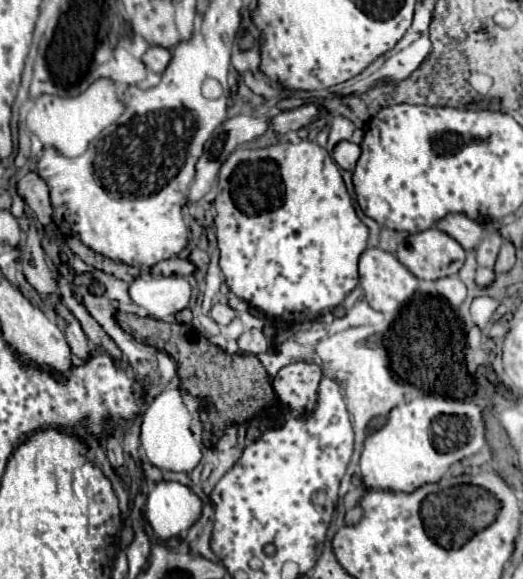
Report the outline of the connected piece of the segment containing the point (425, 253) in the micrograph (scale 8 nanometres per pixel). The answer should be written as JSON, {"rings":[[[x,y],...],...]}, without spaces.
{"rings":[[[435,228],[407,236],[397,248],[397,258],[419,280],[437,280],[461,270],[465,250],[449,234]]]}

